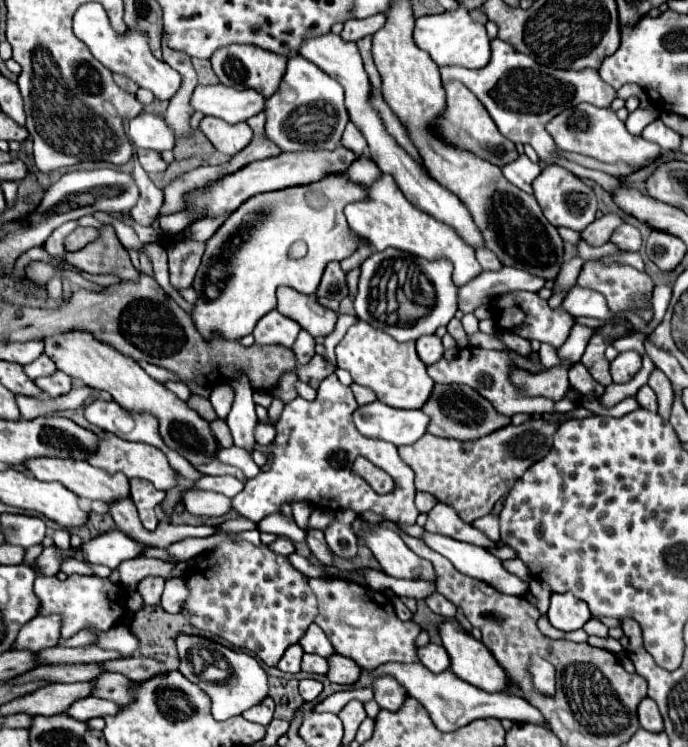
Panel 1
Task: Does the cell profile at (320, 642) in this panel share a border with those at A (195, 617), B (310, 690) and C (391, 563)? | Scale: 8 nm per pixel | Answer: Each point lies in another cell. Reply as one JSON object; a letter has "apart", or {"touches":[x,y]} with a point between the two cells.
{"A":{"touches":[305,632]},"B":"apart","C":"apart"}

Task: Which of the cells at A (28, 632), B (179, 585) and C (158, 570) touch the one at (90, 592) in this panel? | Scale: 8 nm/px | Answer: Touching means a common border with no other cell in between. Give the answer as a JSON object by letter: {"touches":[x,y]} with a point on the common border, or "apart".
{"A":{"touches":[61,621]},"B":"apart","C":{"touches":[123,588]}}

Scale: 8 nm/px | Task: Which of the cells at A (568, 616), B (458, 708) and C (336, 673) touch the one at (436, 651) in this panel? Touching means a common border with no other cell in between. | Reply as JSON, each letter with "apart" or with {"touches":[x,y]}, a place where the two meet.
{"A":"apart","B":{"touches":[430,670]},"C":"apart"}

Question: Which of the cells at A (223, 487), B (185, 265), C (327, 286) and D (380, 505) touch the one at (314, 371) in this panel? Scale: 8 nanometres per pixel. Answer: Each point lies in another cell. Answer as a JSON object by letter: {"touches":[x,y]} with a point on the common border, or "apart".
{"A":"apart","B":"apart","C":"apart","D":{"touches":[324,378]}}

